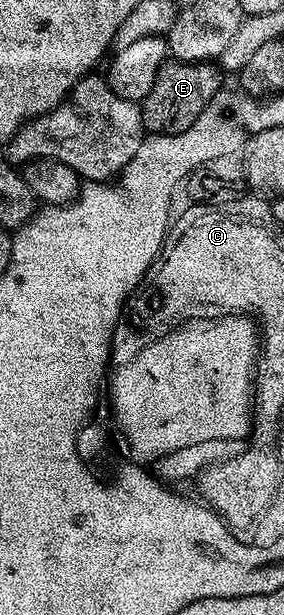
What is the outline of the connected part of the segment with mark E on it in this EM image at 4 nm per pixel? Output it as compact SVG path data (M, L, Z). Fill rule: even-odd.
M167 62L162 70L158 72L158 80L156 81L156 85L152 87L152 93L148 93L148 97L141 100L140 106L142 109L143 128L152 135L175 135L176 133L184 133L194 124L196 117L200 117L200 113L208 105L208 101L212 101L212 97L216 97L216 93L223 90L224 83L222 83L222 79L224 79L223 72L213 62Z

